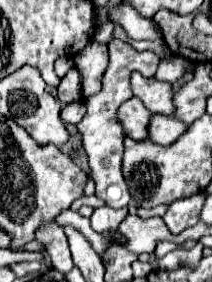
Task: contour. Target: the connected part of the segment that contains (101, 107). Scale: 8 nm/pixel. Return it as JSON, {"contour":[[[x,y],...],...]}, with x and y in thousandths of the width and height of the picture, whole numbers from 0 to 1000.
{"contour":[[[533,138],[514,152],[514,230],[495,245],[486,266],[486,301],[476,323],[410,344],[401,372],[410,372],[410,401],[382,422],[382,436],[363,436],[373,472],[392,479],[392,521],[420,550],[420,592],[429,592],[429,635],[458,656],[458,699],[476,699],[514,734],[533,741],[571,741],[599,734],[618,713],[618,691],[599,677],[590,656],[590,628],[571,606],[571,564],[580,564],[580,493],[590,493],[590,457],[552,415],[552,387],[608,358],[627,344],[618,323],[618,259],[656,252],[684,273],[722,273],[750,230],[750,202],[712,181],[646,181],[627,174],[608,152]]]}

